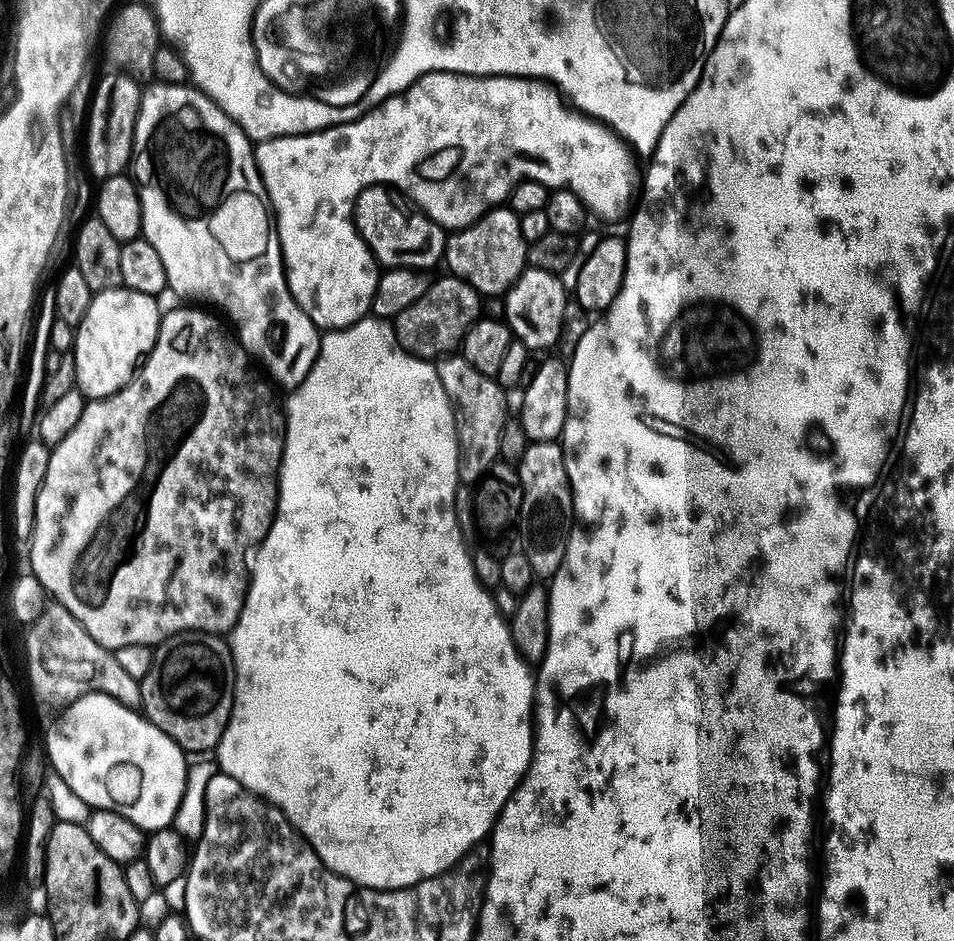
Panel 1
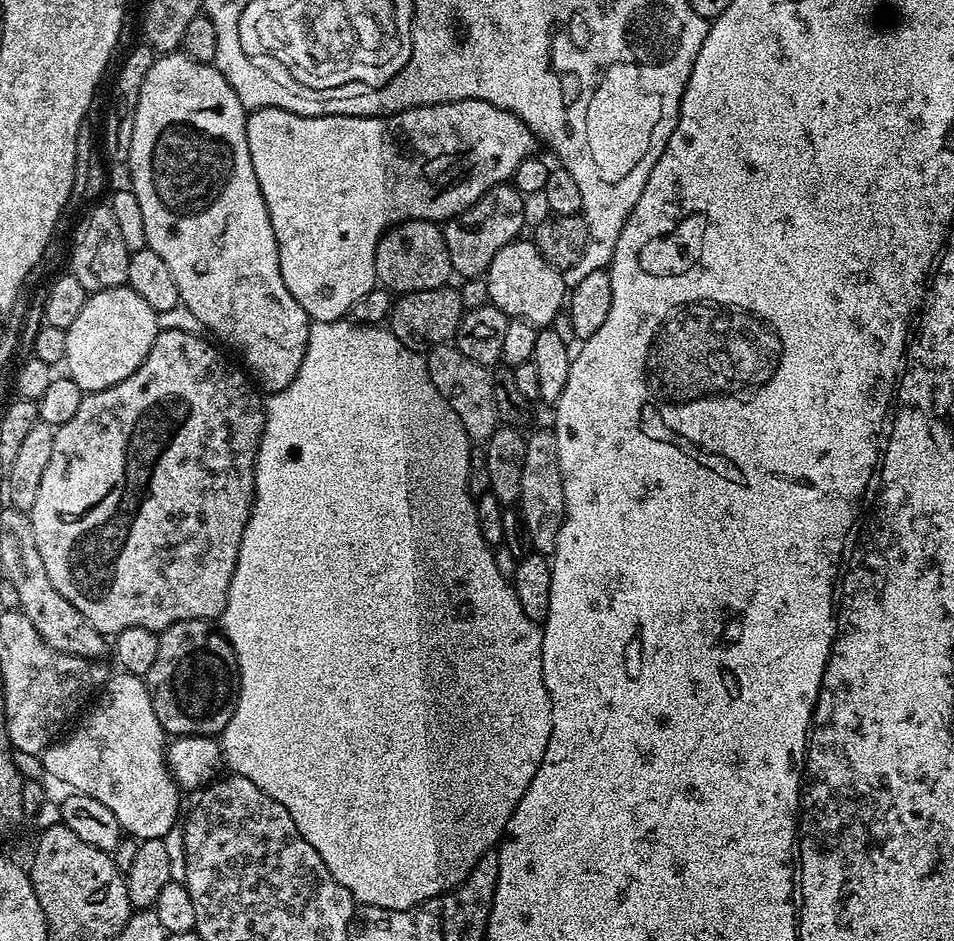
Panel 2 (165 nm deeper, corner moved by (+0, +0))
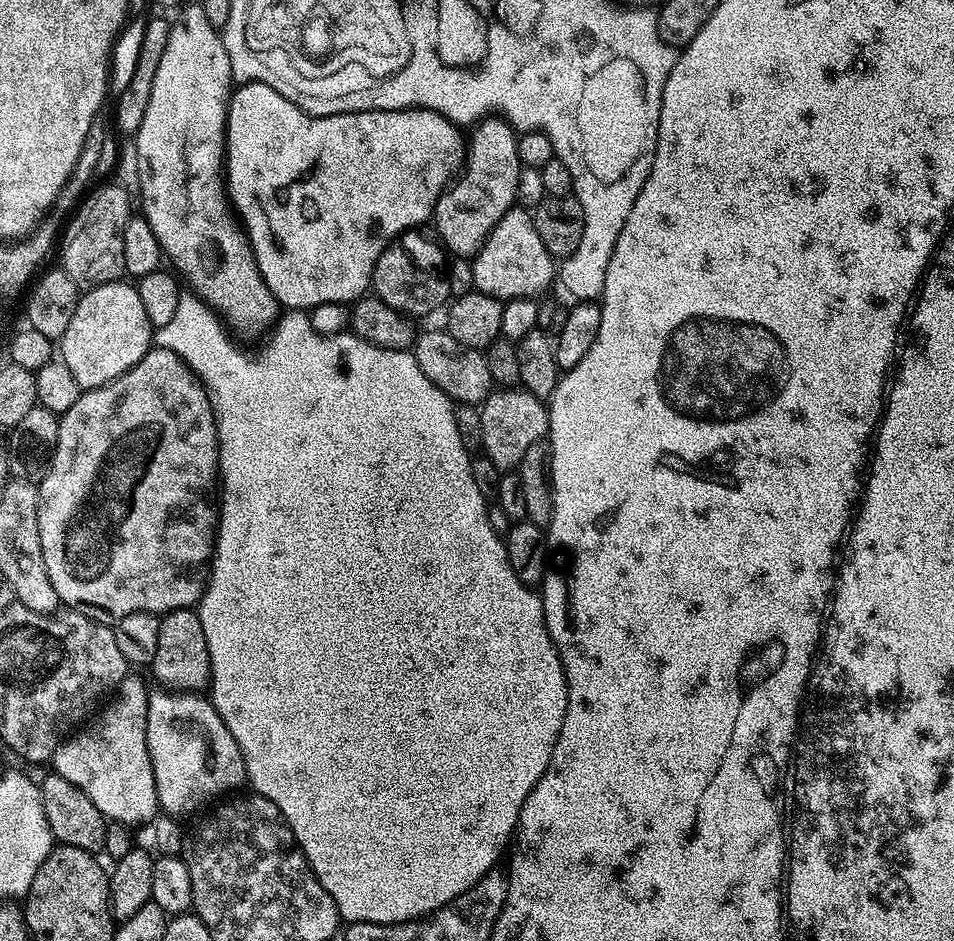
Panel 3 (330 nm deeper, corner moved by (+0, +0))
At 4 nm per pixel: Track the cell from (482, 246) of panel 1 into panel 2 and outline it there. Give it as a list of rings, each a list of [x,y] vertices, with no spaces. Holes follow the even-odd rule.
[[[505,182],[494,186],[474,206],[470,206],[459,216],[443,225],[446,250],[450,254],[452,271],[460,278],[480,278],[487,273],[490,262],[494,262],[494,254],[502,250],[512,240],[525,231],[526,225],[522,218],[522,202],[524,196]]]

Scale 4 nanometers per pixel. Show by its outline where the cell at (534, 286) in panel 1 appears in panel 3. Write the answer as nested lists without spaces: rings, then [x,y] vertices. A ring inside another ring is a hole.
[[[514,206],[494,226],[490,238],[482,246],[482,250],[477,252],[472,260],[472,269],[474,270],[474,282],[476,283],[475,291],[484,292],[487,296],[494,296],[501,302],[517,300],[518,298],[540,298],[540,295],[547,290],[551,284],[554,284],[554,258],[542,246],[542,238],[538,238],[538,230],[532,221],[532,212],[527,208]]]

